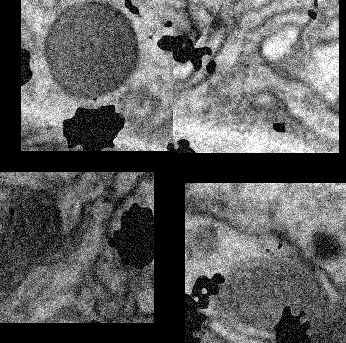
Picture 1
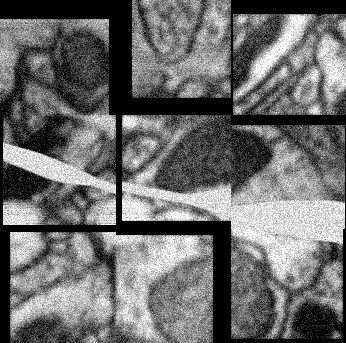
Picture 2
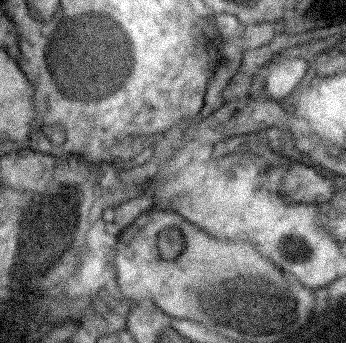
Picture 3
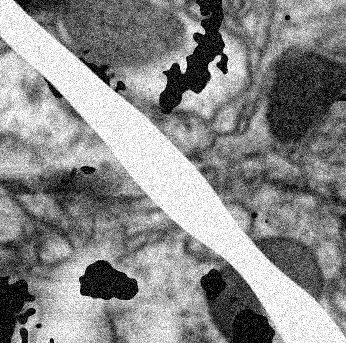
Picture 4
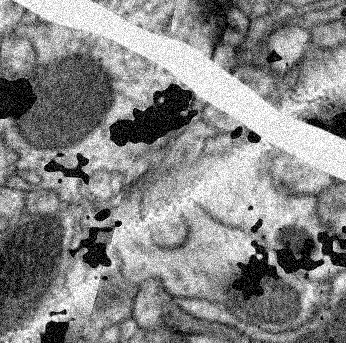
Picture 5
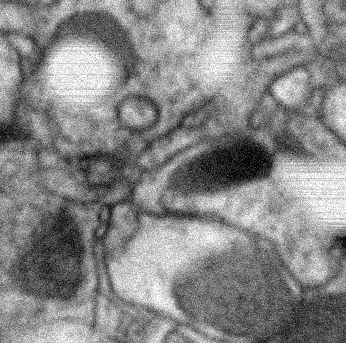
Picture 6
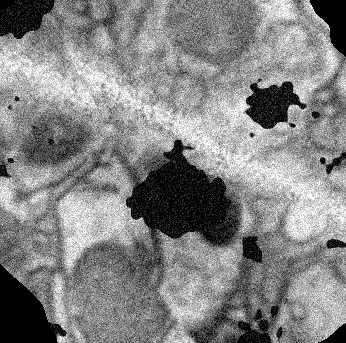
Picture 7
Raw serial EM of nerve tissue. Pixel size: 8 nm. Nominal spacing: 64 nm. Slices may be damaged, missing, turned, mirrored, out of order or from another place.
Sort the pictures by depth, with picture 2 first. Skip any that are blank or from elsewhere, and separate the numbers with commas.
2, 7, 6, 4, 1, 3, 5

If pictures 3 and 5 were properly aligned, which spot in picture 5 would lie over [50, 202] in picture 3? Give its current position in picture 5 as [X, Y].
[33, 232]

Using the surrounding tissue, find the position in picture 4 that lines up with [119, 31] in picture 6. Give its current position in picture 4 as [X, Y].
[222, 321]

